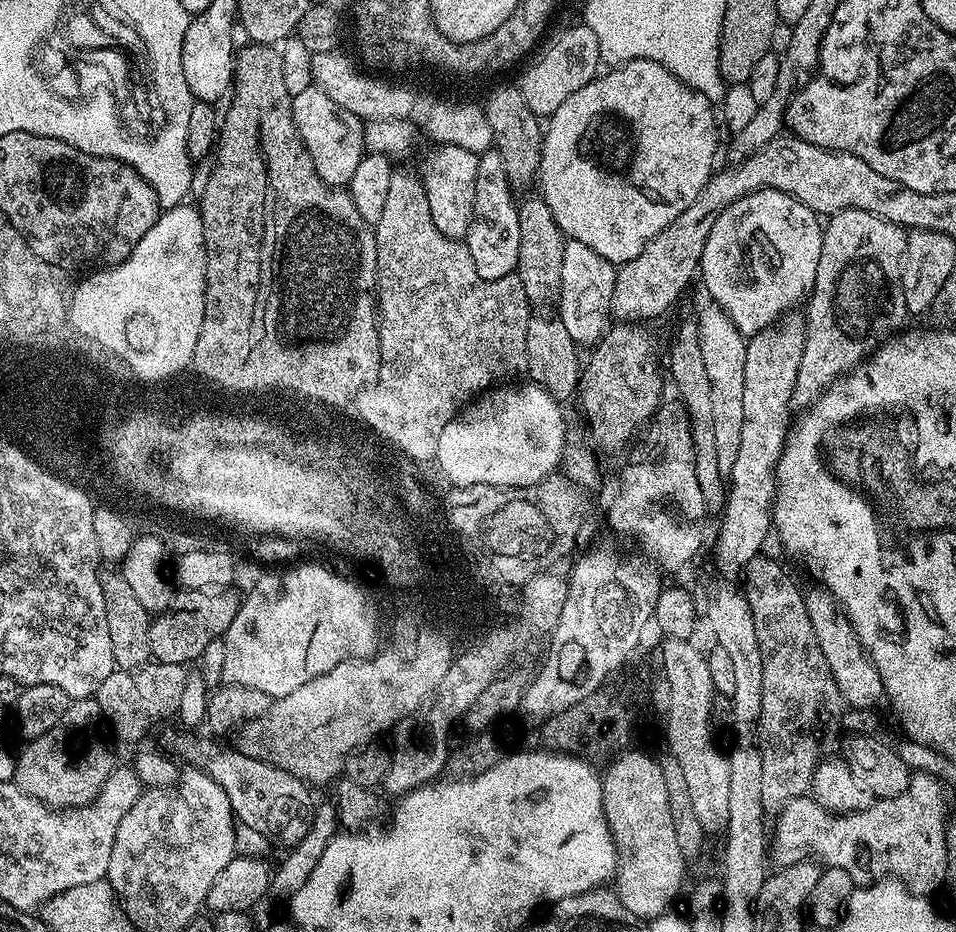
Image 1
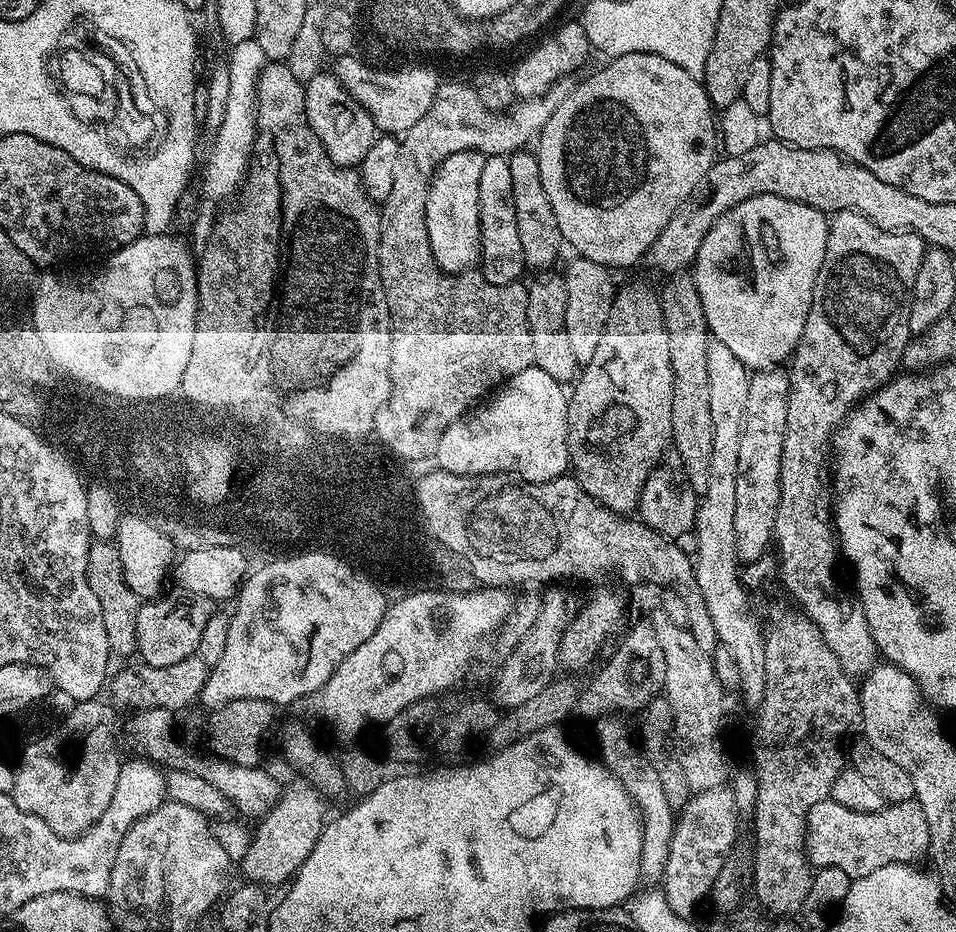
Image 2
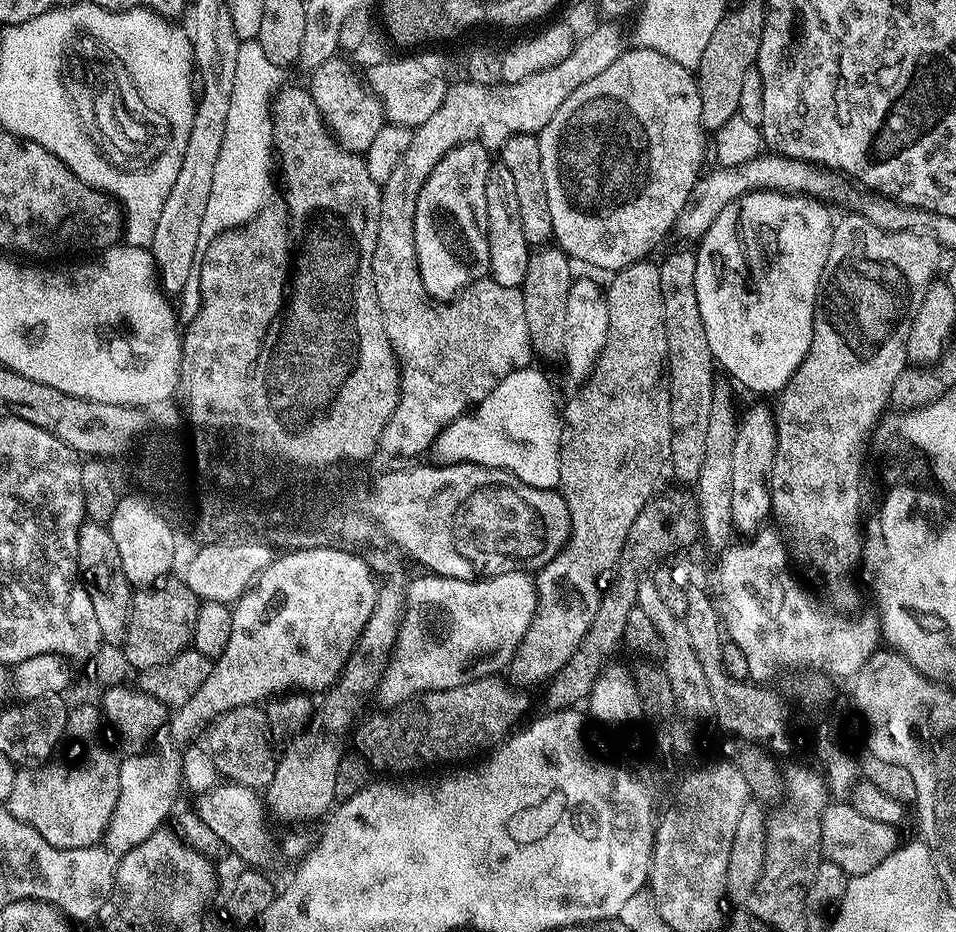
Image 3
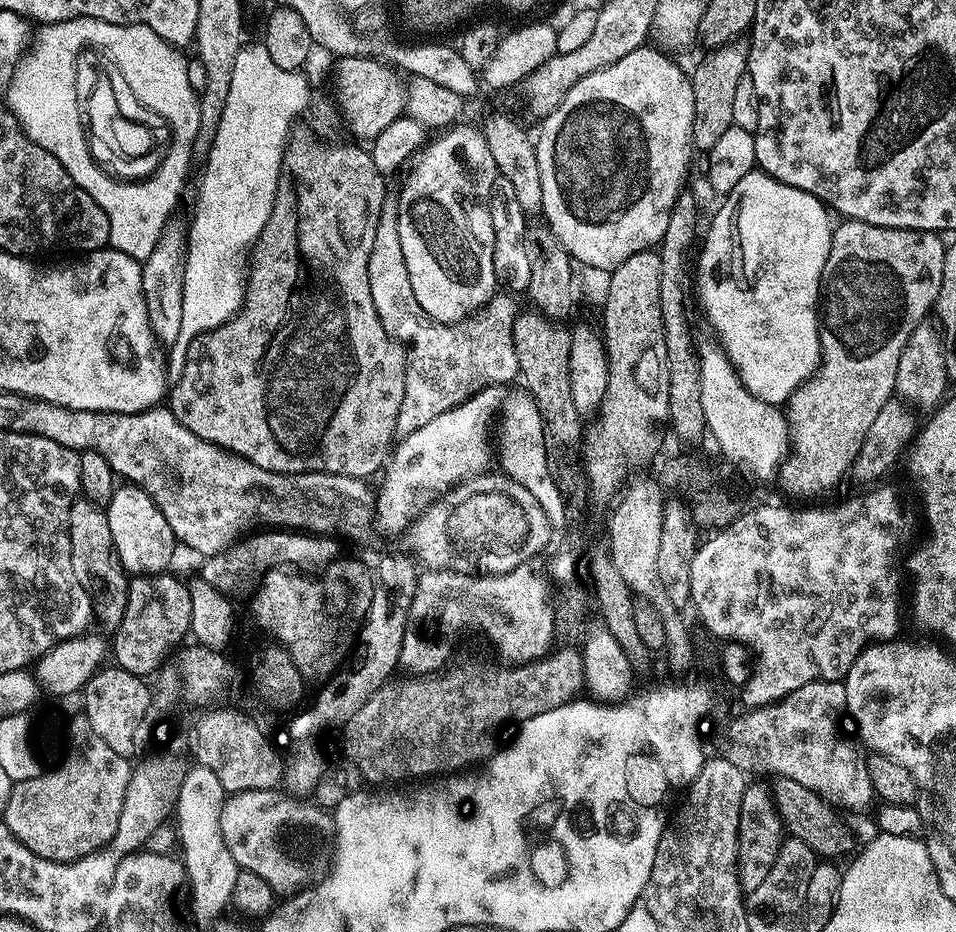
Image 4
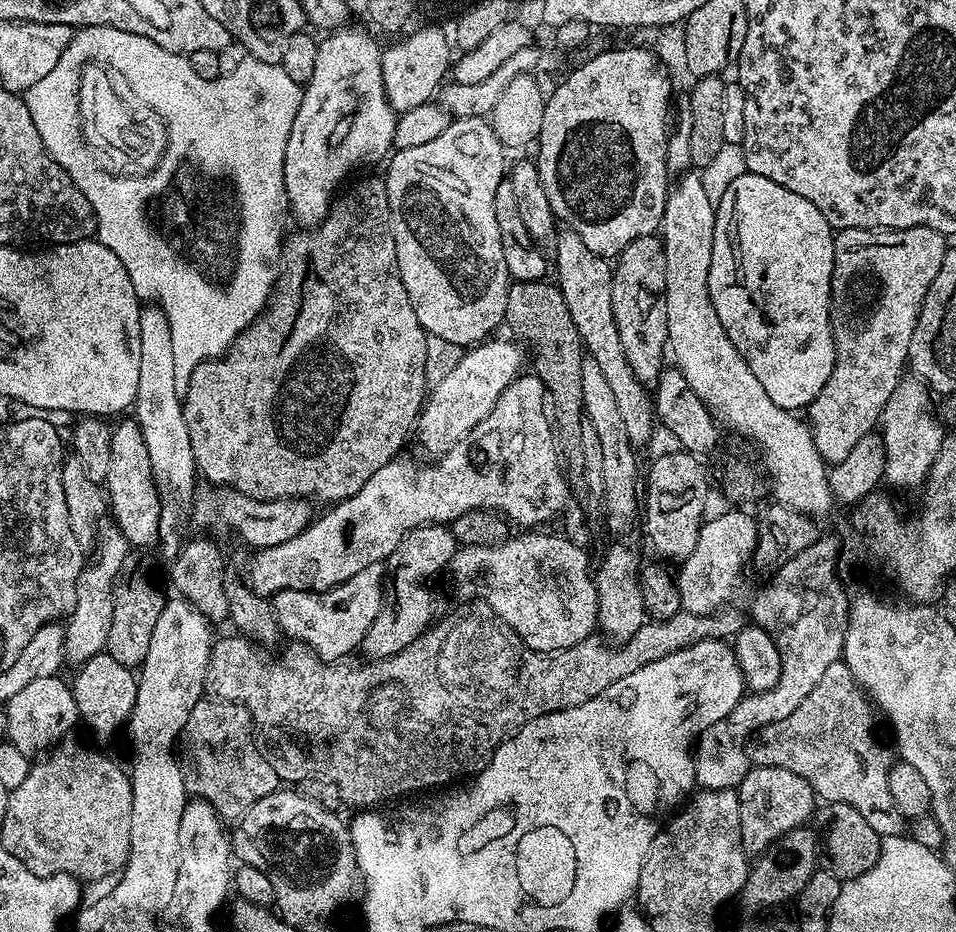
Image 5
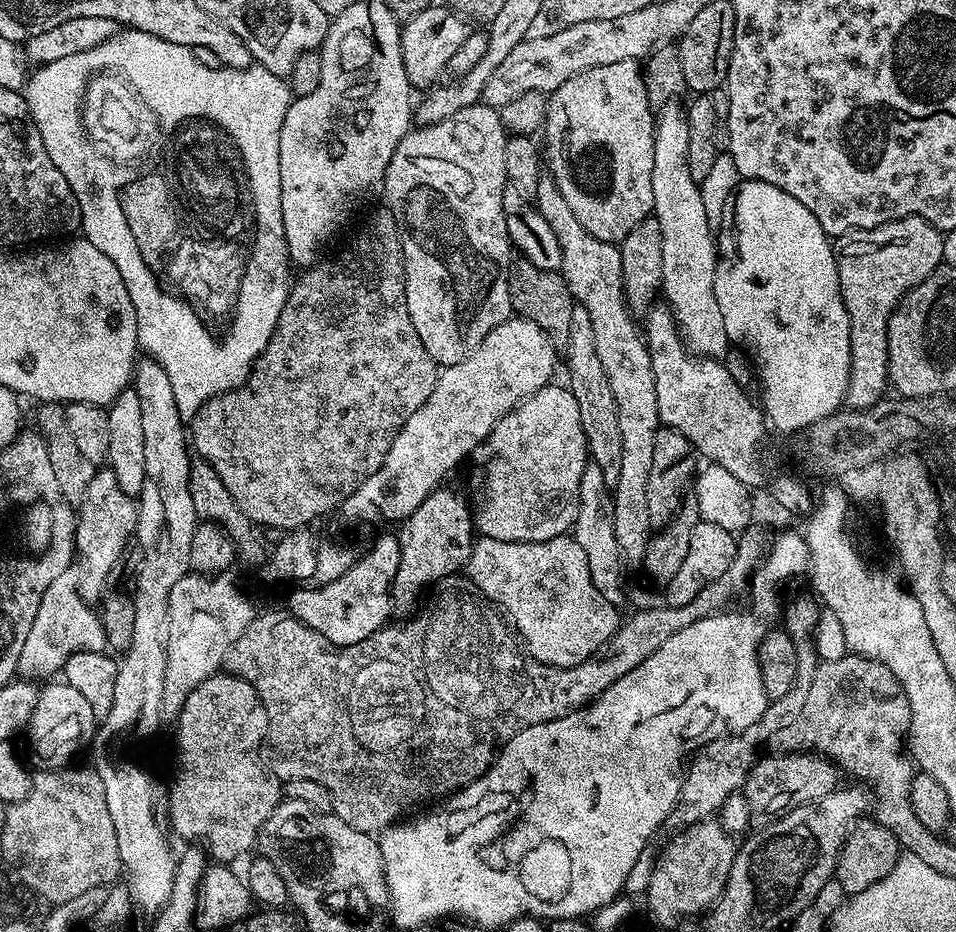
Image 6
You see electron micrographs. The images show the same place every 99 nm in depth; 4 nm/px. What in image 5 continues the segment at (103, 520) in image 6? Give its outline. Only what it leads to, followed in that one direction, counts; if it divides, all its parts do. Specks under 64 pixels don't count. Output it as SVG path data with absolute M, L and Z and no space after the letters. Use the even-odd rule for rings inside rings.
M114 522L101 523L96 533L95 549L76 580L76 604L66 620L64 658L69 665L82 665L105 651L106 638L110 634L110 621L114 615L112 583L116 581L118 570L129 554L130 545L120 527Z

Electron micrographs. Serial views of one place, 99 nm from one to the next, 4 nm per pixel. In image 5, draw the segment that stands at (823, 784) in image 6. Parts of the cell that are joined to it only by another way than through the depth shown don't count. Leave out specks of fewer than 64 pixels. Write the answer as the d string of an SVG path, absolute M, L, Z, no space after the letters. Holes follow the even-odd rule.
M765 764L749 767L746 778L742 778L738 793L741 842L744 843L744 851L748 854L764 852L790 830L807 825L818 804L818 797L810 782L806 782L806 778L798 778L798 774L790 774L790 770Z

